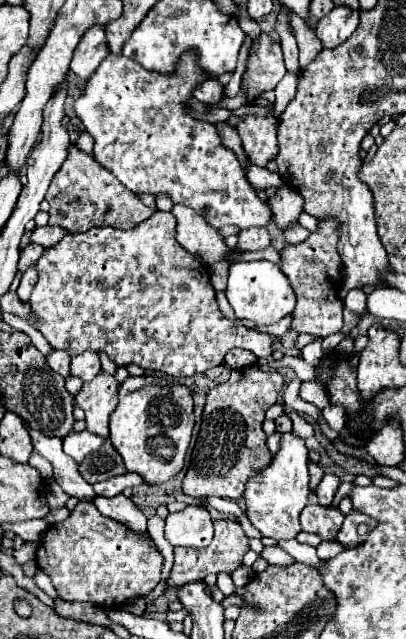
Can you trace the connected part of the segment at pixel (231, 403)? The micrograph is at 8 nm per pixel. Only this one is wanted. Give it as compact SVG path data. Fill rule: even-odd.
M251 366L233 370L225 384L217 384L207 392L199 438L191 454L191 466L183 480L183 492L187 496L221 496L231 500L243 496L249 476L265 468L271 460L271 452L265 446L267 436L261 424L265 420L265 410L277 402L283 384L283 374Z

